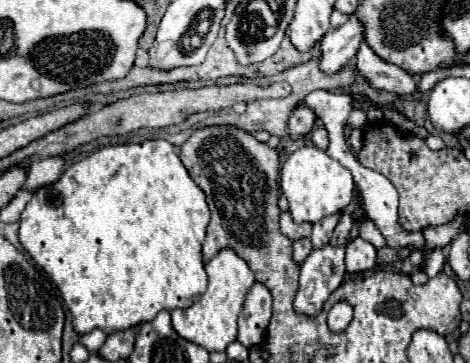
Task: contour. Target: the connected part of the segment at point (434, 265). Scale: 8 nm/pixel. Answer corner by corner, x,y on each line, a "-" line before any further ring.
432,249
428,253
428,257
424,257
424,261
426,261
424,271
428,273
428,277
436,277
444,269
444,265
446,265
446,259
442,255
442,249

